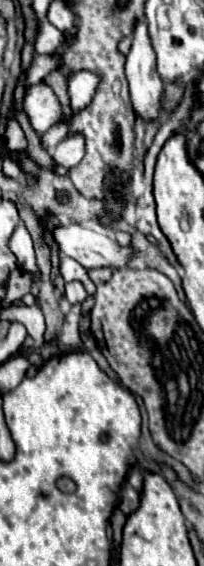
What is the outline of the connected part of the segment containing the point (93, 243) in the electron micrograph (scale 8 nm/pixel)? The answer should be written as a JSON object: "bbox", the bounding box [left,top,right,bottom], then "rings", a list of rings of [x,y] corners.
{"bbox":[53,224,135,272],"rings":[[[81,224],[55,228],[53,238],[61,252],[75,258],[87,272],[93,268],[123,268],[129,264],[135,252],[131,246],[119,246],[115,238],[83,228]]]}

